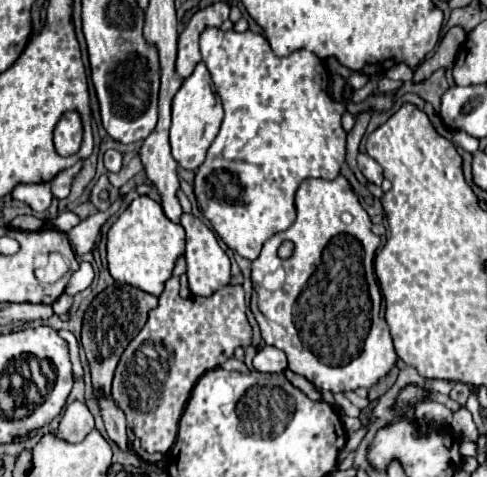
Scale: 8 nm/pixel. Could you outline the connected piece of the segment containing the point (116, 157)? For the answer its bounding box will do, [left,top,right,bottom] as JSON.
[105,150,123,172]

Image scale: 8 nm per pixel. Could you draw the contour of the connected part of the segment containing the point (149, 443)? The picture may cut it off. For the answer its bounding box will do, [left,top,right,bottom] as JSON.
[113,258,251,454]

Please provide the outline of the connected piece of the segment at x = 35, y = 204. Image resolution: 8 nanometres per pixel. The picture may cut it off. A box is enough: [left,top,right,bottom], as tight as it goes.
[13,182,53,214]

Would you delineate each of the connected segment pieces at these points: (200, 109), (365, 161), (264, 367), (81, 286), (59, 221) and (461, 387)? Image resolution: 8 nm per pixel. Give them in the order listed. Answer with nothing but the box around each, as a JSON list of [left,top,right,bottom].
[[171,62,223,170],[357,154,383,186],[253,346,287,374],[65,262,94,296],[52,211,81,233],[449,382,469,406]]

